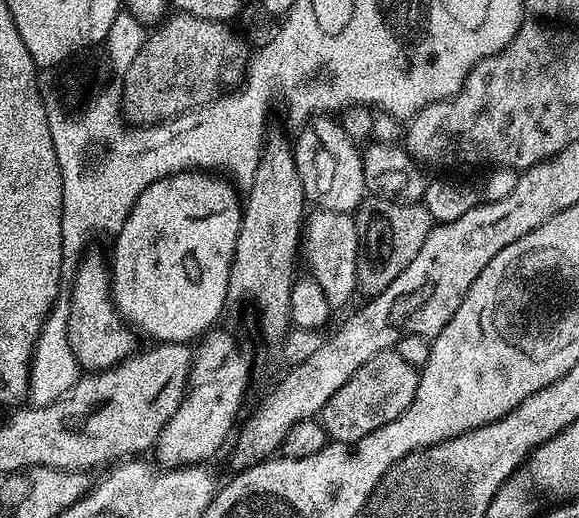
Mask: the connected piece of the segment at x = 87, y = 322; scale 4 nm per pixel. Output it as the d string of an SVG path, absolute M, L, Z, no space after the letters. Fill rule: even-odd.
M85 250L80 256L80 263L76 266L75 275L71 276L72 296L66 299L68 305L68 340L70 341L70 349L74 349L74 357L78 361L78 365L88 373L97 371L105 371L111 367L117 367L124 359L129 359L137 350L136 339L138 335L135 330L116 310L116 305L112 301L112 281L110 278L110 263L100 251Z

